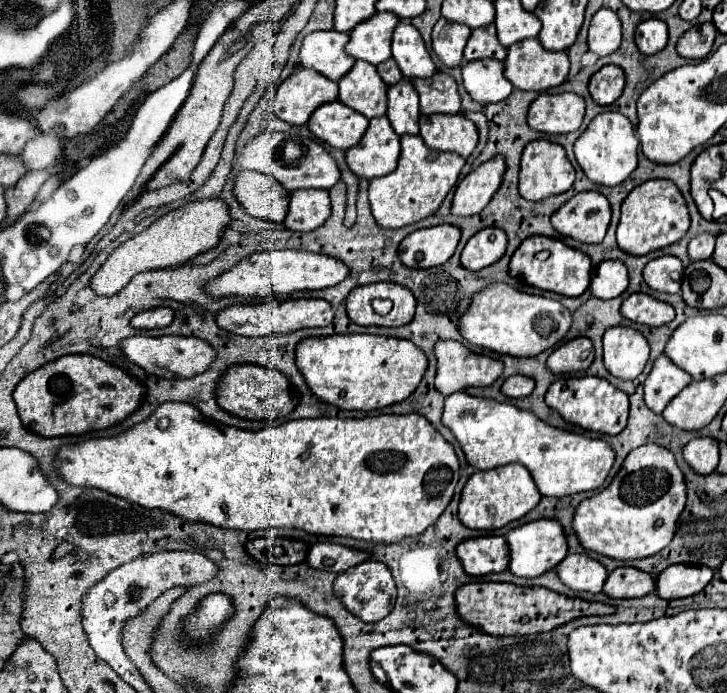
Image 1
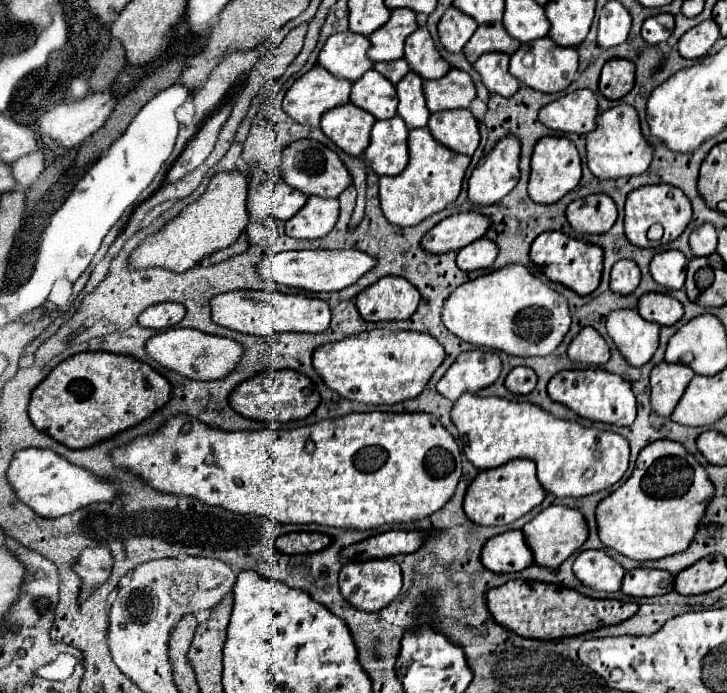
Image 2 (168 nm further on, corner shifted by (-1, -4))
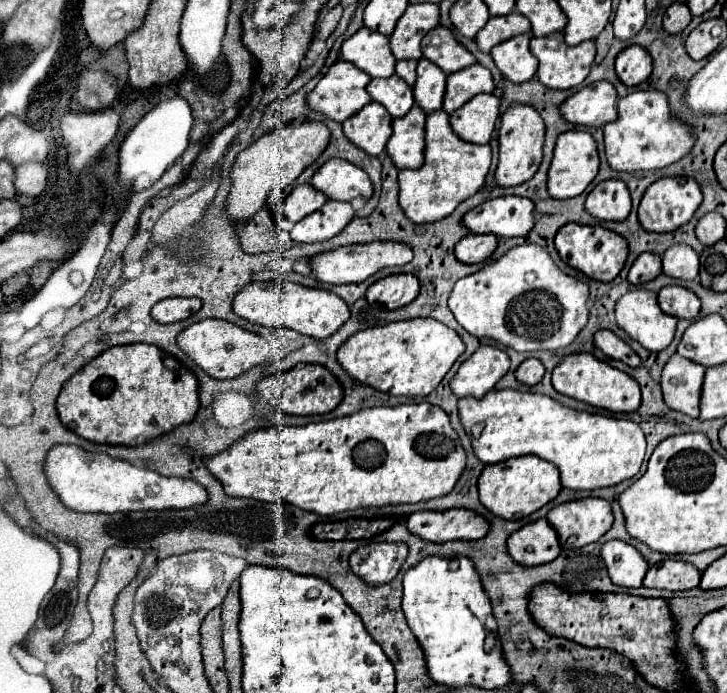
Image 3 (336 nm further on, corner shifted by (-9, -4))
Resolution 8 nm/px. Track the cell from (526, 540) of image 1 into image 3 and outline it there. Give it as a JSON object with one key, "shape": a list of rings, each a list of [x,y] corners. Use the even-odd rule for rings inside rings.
{"shape":[[[587,497],[557,505],[547,515],[559,533],[563,549],[579,549],[595,543],[613,525],[611,503],[599,497]]]}

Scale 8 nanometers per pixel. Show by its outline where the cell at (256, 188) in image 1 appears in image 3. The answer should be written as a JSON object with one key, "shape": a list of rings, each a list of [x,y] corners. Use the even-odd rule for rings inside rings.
{"shape":[[[303,183],[303,185],[297,185],[291,191],[291,195],[285,199],[283,211],[291,223],[297,223],[305,219],[307,215],[319,211],[325,205],[325,201],[327,197],[321,191],[315,191],[311,183]]]}

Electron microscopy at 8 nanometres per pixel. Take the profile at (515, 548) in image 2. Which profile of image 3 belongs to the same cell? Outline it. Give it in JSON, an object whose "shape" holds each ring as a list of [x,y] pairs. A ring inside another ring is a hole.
{"shape":[[[537,519],[515,531],[507,541],[507,549],[511,557],[525,567],[549,563],[563,551],[559,549],[559,537],[555,537],[555,529],[551,529],[547,519]]]}

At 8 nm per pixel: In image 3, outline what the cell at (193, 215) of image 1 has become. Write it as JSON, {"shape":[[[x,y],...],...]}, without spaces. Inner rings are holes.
{"shape":[[[303,121],[297,125],[279,125],[259,137],[245,151],[237,155],[231,171],[233,187],[227,199],[227,213],[233,221],[247,221],[263,209],[271,189],[289,187],[329,145],[331,131],[321,121]]]}

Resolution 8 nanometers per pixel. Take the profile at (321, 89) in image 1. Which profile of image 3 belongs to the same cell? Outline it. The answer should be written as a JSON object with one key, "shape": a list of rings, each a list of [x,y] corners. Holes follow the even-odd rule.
{"shape":[[[339,59],[309,93],[309,107],[329,119],[343,123],[355,111],[361,111],[367,103],[371,103],[367,93],[369,81],[371,77],[367,77],[367,73],[355,69],[355,65],[349,61]]]}

